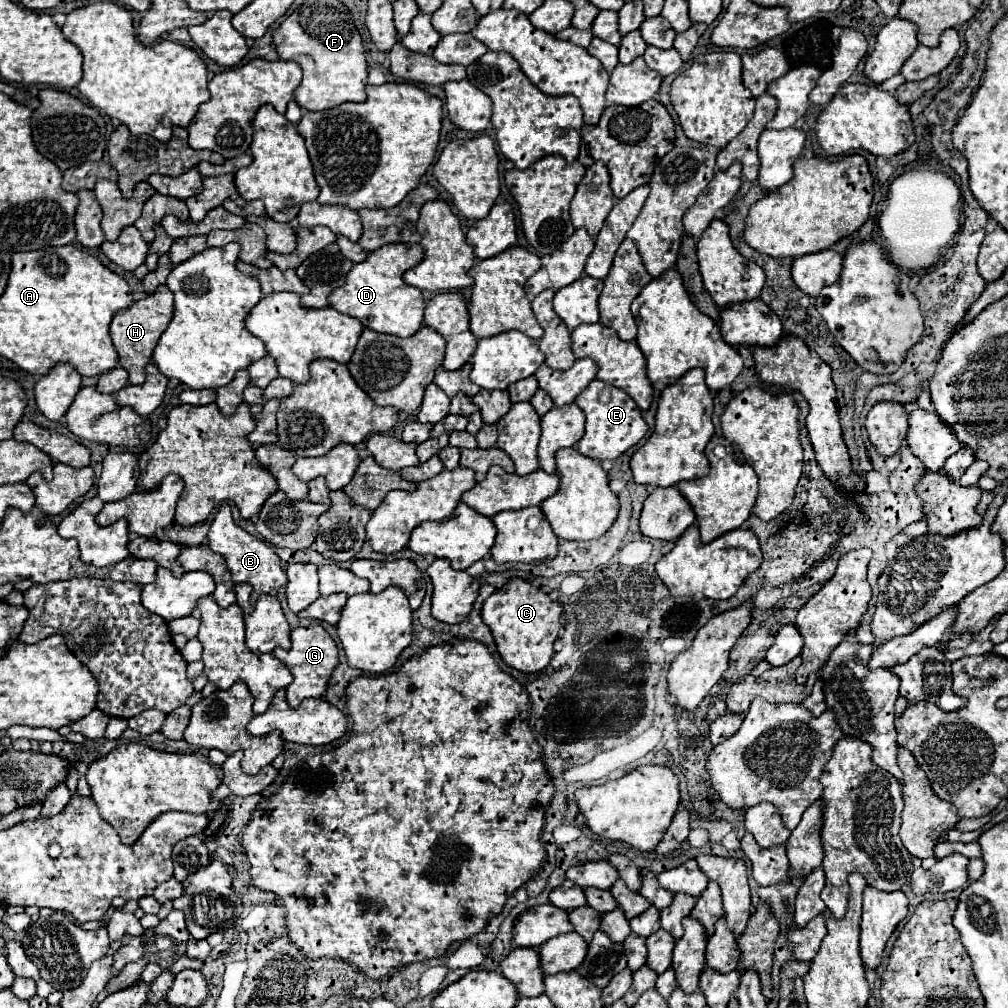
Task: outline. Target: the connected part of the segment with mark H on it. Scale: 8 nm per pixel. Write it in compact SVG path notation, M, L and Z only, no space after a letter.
M159 286L147 298L135 302L131 308L121 310L119 314L113 316L113 322L111 322L113 346L119 352L119 366L129 372L131 384L145 382L145 366L151 362L153 348L155 348L159 336L169 326L171 318L173 318L173 292L167 286Z

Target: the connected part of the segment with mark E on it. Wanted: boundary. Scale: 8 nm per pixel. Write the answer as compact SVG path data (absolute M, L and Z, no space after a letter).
M593 380L585 388L585 392L581 392L581 396L577 396L575 404L585 412L585 436L579 440L577 448L587 458L615 460L625 450L635 446L649 430L637 404L623 390L619 390L611 384L605 384L601 380Z

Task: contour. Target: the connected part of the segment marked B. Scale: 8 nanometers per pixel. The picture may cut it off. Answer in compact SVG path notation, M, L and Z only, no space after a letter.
M221 504L221 508L215 514L215 520L213 520L211 528L209 528L209 536L207 538L209 538L209 548L213 552L219 552L227 560L229 572L233 576L233 582L235 584L247 582L247 584L253 586L253 594L251 594L253 602L261 594L273 594L273 592L277 592L287 582L287 574L281 568L281 560L275 554L275 550L269 544L265 544L265 542L257 540L255 536L251 536L249 532L245 532L243 528L239 528L233 522L231 506L229 504Z

